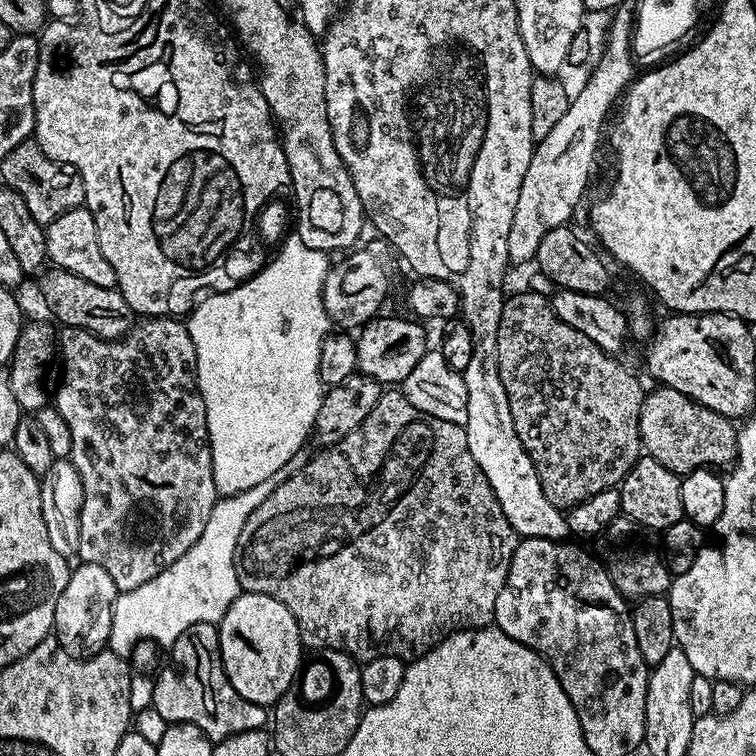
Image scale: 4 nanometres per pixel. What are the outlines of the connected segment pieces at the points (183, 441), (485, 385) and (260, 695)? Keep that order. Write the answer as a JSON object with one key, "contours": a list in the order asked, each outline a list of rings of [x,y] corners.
{"contours":[[[[176,320],[163,321],[164,336],[156,328],[131,329],[127,338],[103,340],[88,332],[85,328],[65,327],[58,336],[58,348],[64,352],[64,377],[60,380],[60,389],[56,392],[54,405],[66,420],[73,439],[70,455],[73,466],[78,470],[84,487],[82,502],[82,518],[80,519],[80,550],[79,559],[83,563],[97,563],[106,570],[114,580],[121,593],[134,590],[143,583],[150,582],[159,572],[166,570],[172,563],[177,562],[182,554],[198,542],[198,534],[206,530],[206,522],[210,518],[210,510],[216,505],[218,493],[214,486],[212,473],[212,447],[208,441],[208,423],[206,422],[206,406],[196,386],[196,351],[187,327]]],[[[492,300],[492,304],[476,304],[476,308],[472,308],[472,316],[468,316],[468,308],[460,312],[473,343],[470,363],[461,373],[467,402],[467,445],[517,535],[523,539],[536,537],[562,542],[570,534],[567,517],[549,502],[541,490],[534,464],[514,429],[509,398],[498,374],[498,325],[503,309],[504,304],[496,304],[496,300]]],[[[244,592],[228,607],[218,627],[220,657],[230,686],[250,702],[275,705],[292,684],[302,659],[300,631],[294,614],[272,596]]]]}

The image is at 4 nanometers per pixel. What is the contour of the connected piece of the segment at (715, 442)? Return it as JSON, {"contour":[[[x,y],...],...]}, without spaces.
{"contour":[[[656,386],[653,392],[649,391],[642,402],[640,411],[640,443],[647,455],[654,457],[666,470],[677,474],[693,472],[699,468],[717,466],[716,464],[731,465],[738,455],[736,437],[738,428],[729,417],[718,414],[706,406],[699,404],[697,400],[690,399],[673,388]]]}

